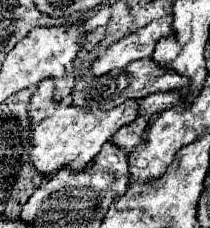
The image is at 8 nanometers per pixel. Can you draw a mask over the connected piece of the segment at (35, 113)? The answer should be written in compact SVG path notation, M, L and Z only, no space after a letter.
M41 80L37 92L31 98L29 106L29 118L33 126L31 136L31 164L45 174L53 174L61 170L63 166L69 166L73 170L83 170L97 152L101 152L103 144L111 140L111 136L125 124L133 122L139 112L139 100L125 100L125 104L119 104L111 110L97 110L97 112L85 112L85 108L77 108L73 104L55 102L55 80Z

